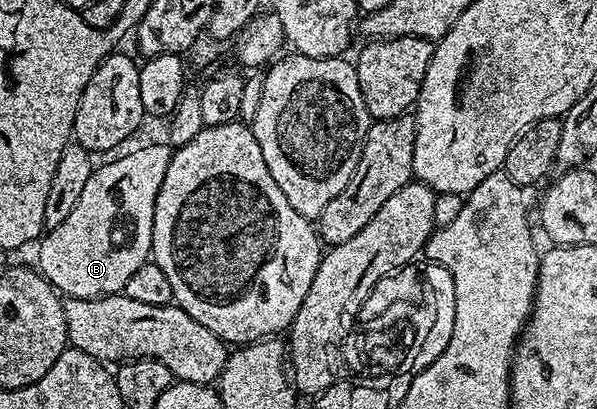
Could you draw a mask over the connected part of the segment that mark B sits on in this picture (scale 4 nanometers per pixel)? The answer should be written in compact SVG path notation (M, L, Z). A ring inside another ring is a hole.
M167 143L144 145L133 153L121 152L116 155L121 157L113 156L108 159L113 161L93 168L74 211L38 241L38 269L53 289L65 298L80 299L123 293L130 275L149 260L152 252L154 203L173 152L173 146Z

